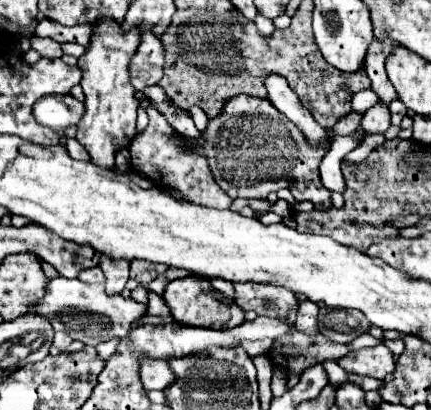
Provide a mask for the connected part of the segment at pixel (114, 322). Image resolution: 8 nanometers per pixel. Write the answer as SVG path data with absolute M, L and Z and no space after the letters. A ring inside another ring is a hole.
M59 275L49 279L43 299L27 307L27 311L35 311L35 315L47 315L55 331L65 331L71 333L73 337L77 335L75 339L81 339L83 343L95 347L105 339L103 333L109 333L107 339L123 339L127 335L129 325L143 317L147 307L133 299L125 299L123 295L107 295L103 285L87 285L79 279L63 279L63 275Z

